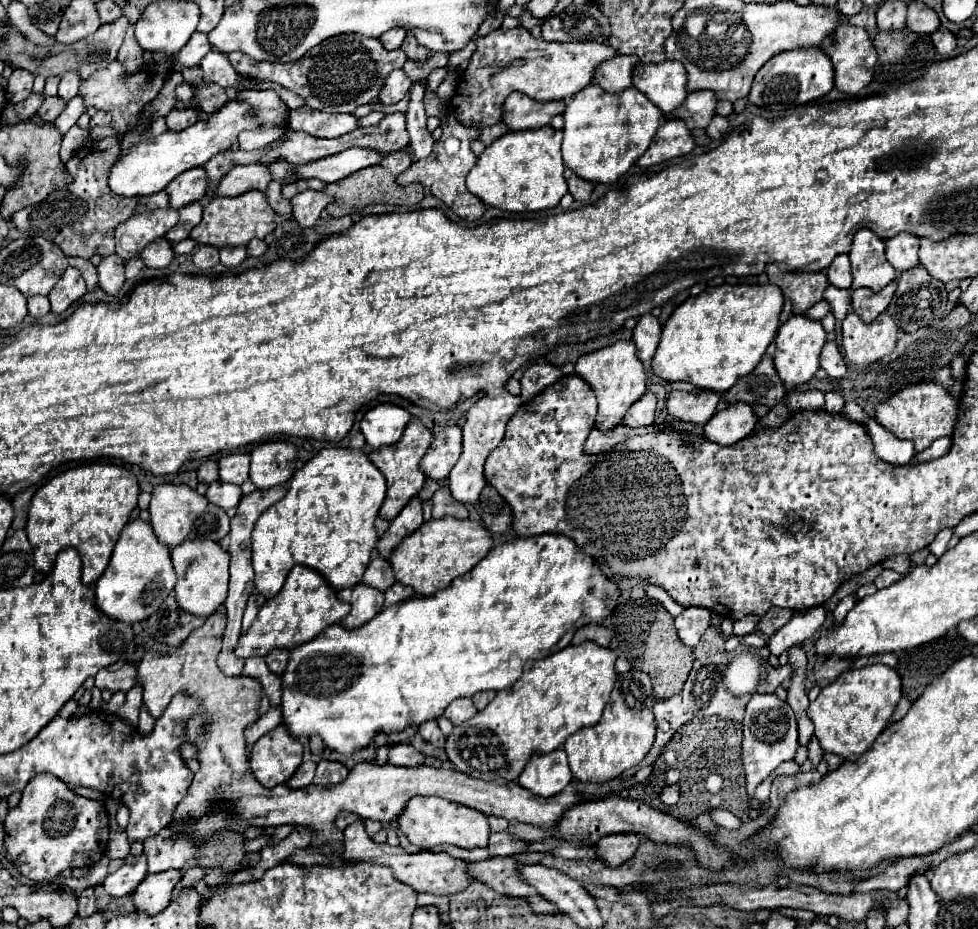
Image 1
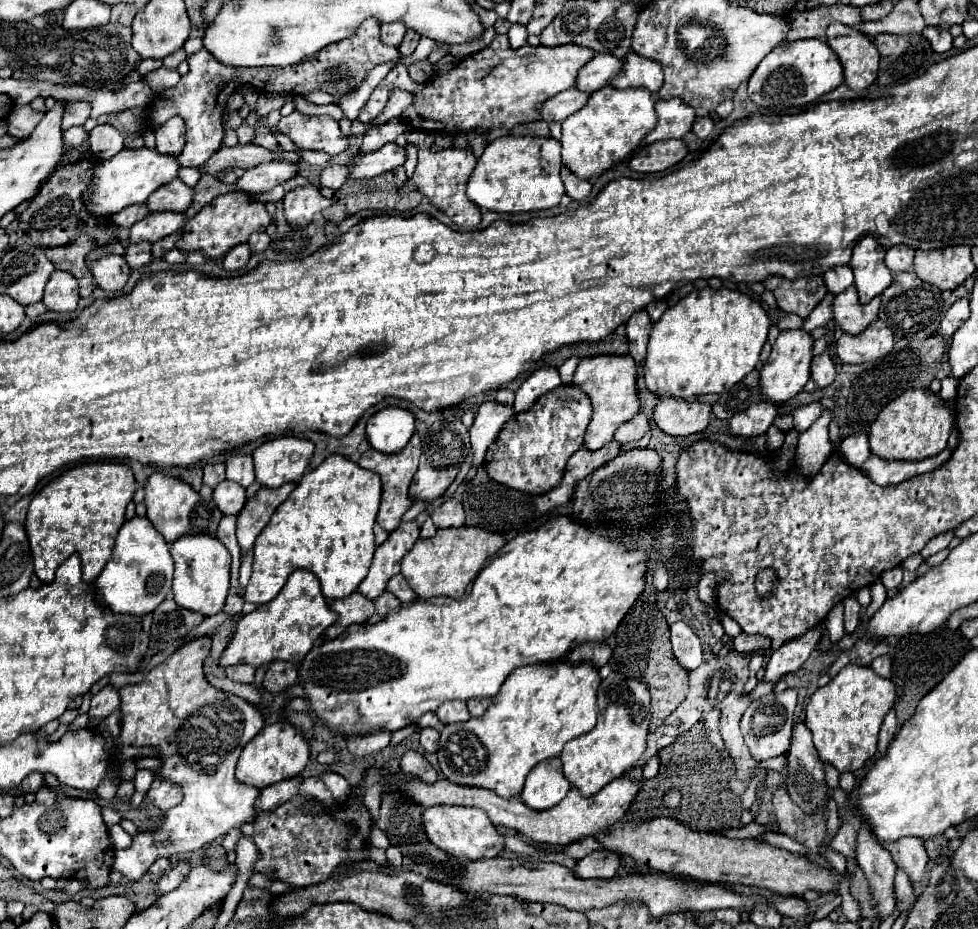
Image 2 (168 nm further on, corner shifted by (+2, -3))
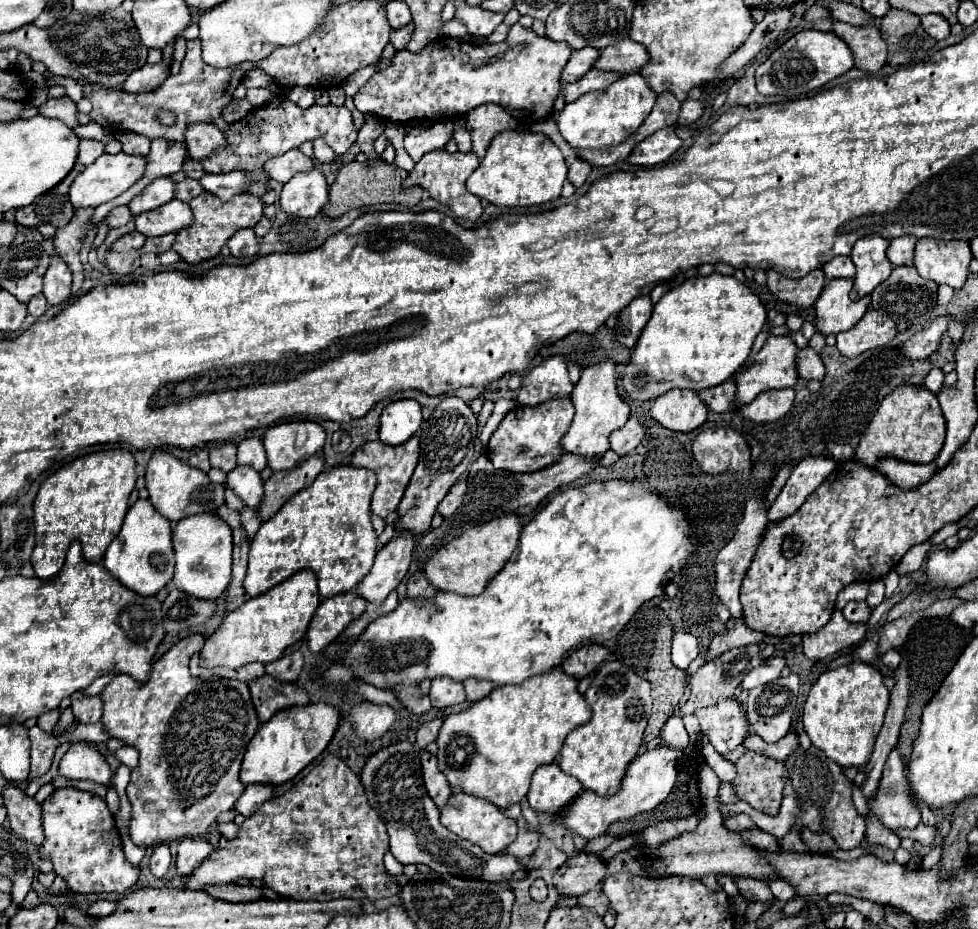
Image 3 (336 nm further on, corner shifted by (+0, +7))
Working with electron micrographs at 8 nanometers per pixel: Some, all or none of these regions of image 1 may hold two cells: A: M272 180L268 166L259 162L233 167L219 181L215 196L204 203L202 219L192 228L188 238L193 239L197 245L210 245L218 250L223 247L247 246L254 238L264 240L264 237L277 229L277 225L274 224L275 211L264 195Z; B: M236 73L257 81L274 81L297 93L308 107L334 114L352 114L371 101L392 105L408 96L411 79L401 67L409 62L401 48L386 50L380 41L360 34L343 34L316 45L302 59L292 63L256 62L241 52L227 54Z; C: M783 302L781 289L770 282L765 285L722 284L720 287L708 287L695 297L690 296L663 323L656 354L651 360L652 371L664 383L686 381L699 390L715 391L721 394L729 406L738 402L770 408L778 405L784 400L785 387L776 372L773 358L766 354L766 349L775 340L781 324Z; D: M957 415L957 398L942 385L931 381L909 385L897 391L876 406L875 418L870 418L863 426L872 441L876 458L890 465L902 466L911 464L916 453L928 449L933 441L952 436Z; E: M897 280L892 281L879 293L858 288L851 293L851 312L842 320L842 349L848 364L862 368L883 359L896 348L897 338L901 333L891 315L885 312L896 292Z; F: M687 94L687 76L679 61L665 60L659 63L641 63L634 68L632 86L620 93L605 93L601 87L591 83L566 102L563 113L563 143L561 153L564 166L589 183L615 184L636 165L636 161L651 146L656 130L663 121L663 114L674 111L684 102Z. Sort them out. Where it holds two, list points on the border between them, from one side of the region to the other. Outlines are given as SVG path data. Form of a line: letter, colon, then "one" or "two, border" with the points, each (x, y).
A: two, border (263, 192), (252, 189), (242, 192), (237, 196), (215, 196)
B: two, border (400, 68), (396, 67), (383, 80), (375, 100)
C: two, border (765, 353), (750, 372), (741, 376), (721, 394)
D: two, border (875, 418), (877, 422), (897, 438), (909, 440), (913, 445), (915, 453)
E: two, border (851, 312), (853, 311), (867, 323), (884, 312)
F: two, border (632, 86), (643, 92), (660, 109), (662, 114)

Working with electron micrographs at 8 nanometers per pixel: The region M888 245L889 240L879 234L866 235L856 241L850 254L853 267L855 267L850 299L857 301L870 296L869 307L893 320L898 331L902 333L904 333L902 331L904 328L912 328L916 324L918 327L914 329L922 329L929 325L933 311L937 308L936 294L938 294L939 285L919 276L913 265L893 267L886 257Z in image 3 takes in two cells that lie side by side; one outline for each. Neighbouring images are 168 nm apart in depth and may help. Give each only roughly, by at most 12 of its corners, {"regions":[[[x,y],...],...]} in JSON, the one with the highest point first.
{"regions":[[[866,235],[854,244],[853,301],[869,296],[892,273],[889,240]],[[893,267],[869,307],[898,331],[929,325],[939,285]]]}

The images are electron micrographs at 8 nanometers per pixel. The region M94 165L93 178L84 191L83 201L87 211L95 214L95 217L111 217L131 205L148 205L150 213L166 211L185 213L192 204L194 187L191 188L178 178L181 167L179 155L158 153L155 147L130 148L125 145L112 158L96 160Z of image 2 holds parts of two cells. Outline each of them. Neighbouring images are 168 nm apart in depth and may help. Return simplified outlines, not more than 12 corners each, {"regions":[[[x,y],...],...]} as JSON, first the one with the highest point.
{"regions":[[[124,146],[94,162],[87,211],[145,205],[178,178],[179,155]],[[177,178],[154,191],[150,213],[185,213],[194,187]]]}

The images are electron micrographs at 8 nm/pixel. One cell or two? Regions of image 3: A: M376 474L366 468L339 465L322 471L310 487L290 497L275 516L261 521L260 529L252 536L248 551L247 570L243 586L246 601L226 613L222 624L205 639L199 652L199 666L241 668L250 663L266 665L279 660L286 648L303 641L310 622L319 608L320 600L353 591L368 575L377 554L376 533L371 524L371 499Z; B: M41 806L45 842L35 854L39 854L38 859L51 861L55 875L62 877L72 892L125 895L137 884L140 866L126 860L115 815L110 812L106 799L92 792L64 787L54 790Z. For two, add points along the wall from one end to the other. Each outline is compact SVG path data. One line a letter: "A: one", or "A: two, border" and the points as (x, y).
A: two, border (246, 598), (266, 591), (295, 571), (308, 569), (316, 578), (320, 599)
B: one

